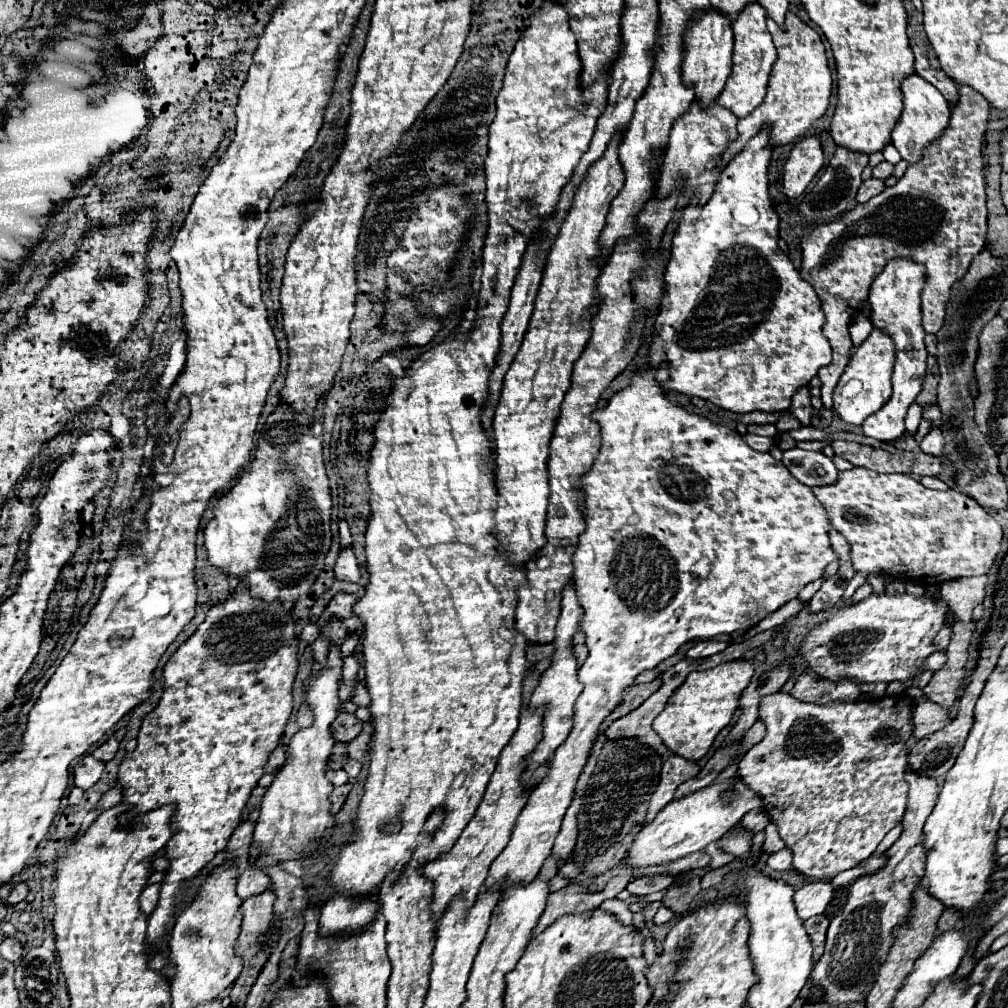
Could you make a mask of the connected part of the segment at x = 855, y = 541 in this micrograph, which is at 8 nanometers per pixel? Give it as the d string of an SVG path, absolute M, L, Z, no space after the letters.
M854 467L850 471L840 471L836 483L812 491L828 511L830 525L848 541L854 571L864 577L888 575L922 585L940 585L948 579L986 575L1000 551L1002 527L986 513L986 509L976 505L976 501L954 489L934 491L908 475L886 475Z

